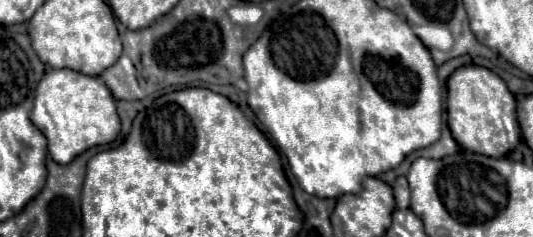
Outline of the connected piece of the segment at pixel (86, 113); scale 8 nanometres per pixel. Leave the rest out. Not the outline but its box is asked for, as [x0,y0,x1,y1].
[31,68,121,164]

